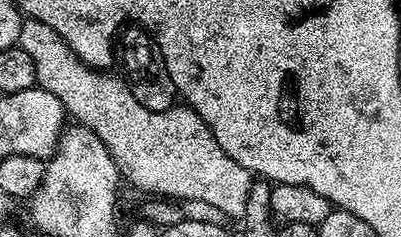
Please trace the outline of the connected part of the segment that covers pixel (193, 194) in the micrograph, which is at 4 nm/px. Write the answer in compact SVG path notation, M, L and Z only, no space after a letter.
M23 18L20 29L20 37L18 47L24 51L28 51L28 55L32 58L33 67L36 68L37 79L35 84L42 89L52 93L62 103L65 112L72 118L77 124L85 126L86 129L92 130L92 132L100 138L101 142L108 147L109 154L112 155L113 161L117 165L119 176L126 182L126 180L138 190L144 193L156 193L158 197L169 199L173 201L200 201L218 212L236 219L241 220L245 215L246 199L248 197L250 184L252 182L252 175L247 172L246 169L240 167L238 163L230 155L228 155L219 143L216 142L214 132L208 128L207 124L200 119L197 112L187 105L175 105L172 108L166 108L164 111L151 112L142 104L136 102L135 96L132 95L131 89L126 85L125 80L121 77L114 77L106 72L87 65L86 62L79 60L70 47L58 35L56 31L52 29L48 24L42 20L32 20L30 18Z

